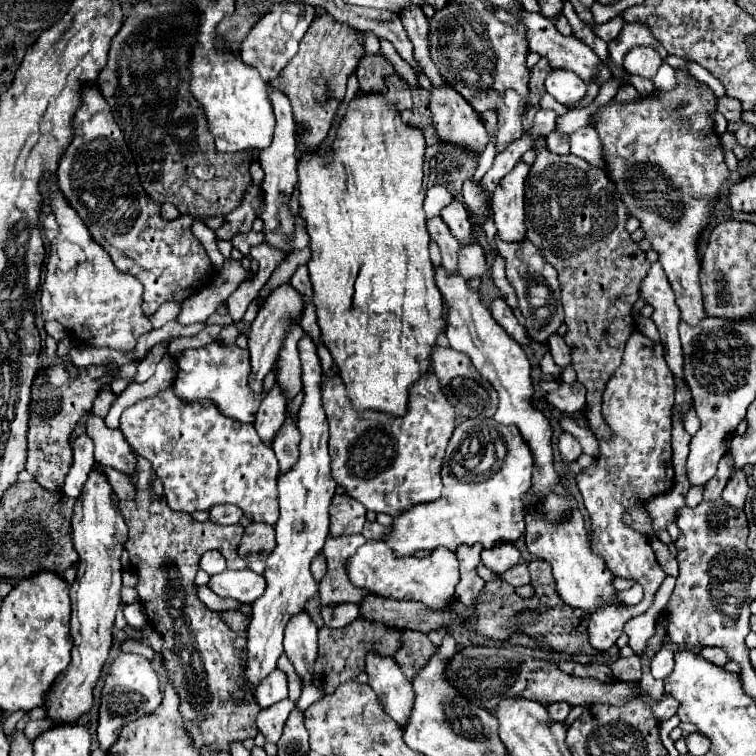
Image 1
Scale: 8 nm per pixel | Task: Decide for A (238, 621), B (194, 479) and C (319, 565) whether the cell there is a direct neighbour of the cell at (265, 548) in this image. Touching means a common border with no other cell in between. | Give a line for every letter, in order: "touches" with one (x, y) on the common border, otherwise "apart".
A: apart
B: touches (263, 522)
C: apart

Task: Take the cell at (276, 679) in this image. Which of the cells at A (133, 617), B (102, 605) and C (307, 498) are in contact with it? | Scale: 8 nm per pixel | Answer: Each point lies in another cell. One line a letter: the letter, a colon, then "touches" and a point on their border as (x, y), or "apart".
A: apart
B: apart
C: touches (263, 679)

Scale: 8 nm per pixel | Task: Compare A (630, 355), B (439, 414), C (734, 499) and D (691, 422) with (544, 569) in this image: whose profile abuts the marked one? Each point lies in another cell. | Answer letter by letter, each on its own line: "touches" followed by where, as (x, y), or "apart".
A: touches (588, 638)
B: apart
C: apart
D: apart

